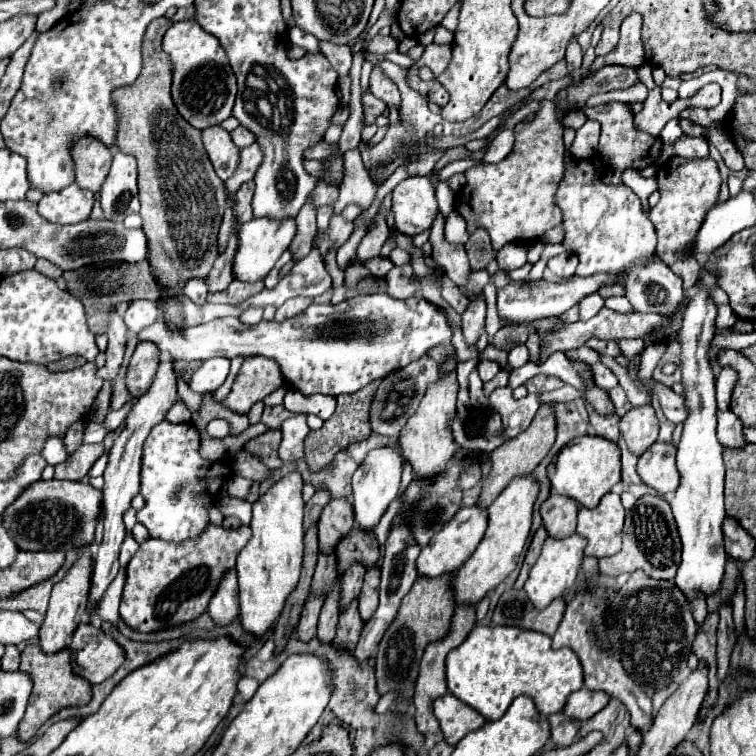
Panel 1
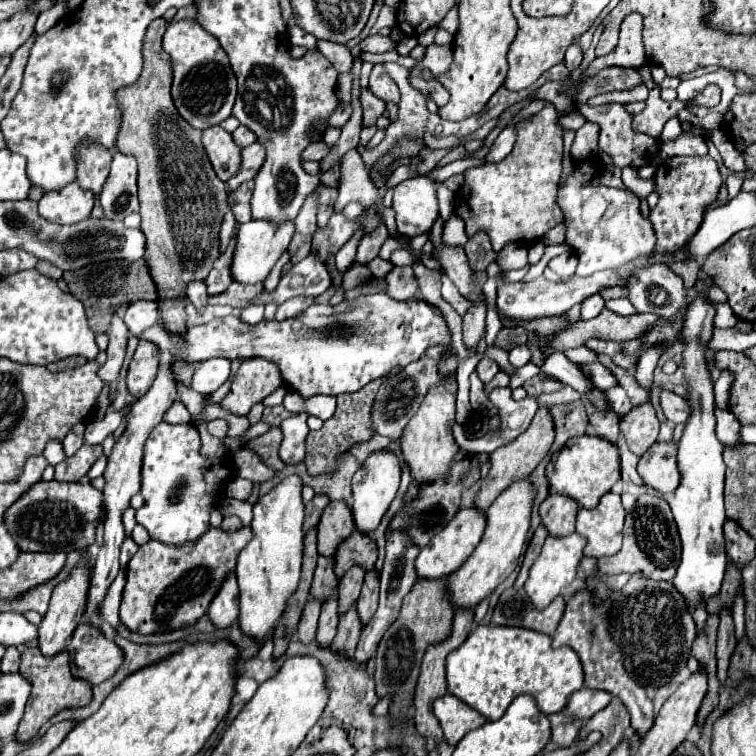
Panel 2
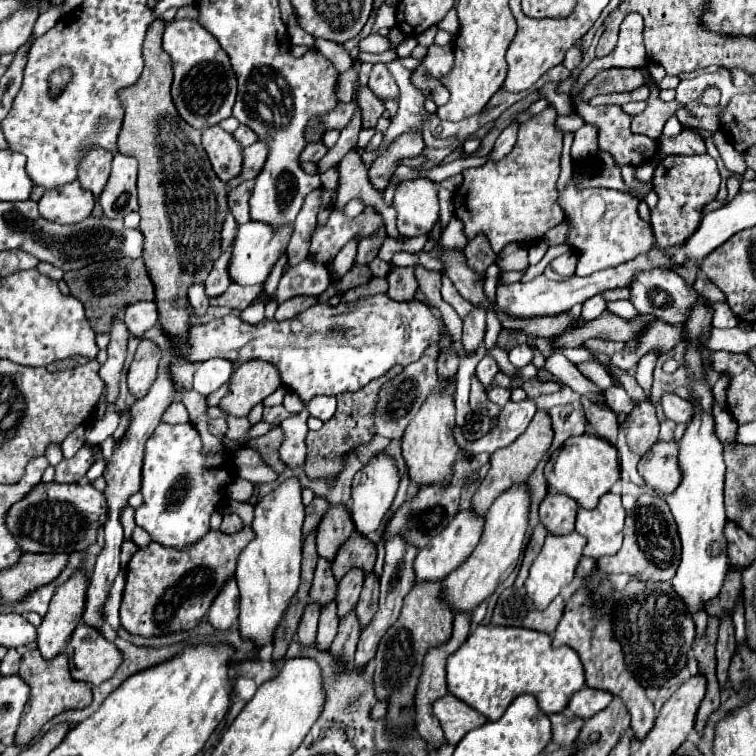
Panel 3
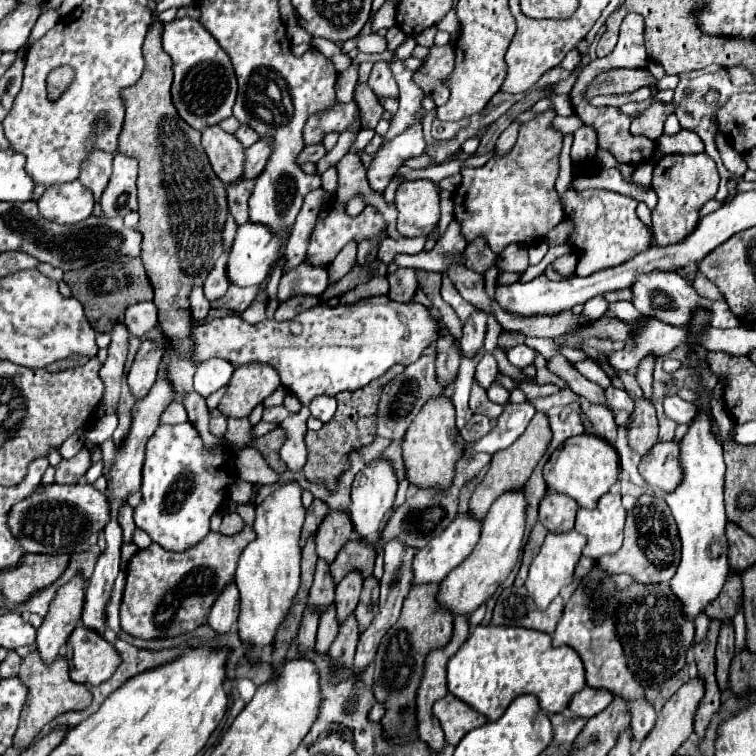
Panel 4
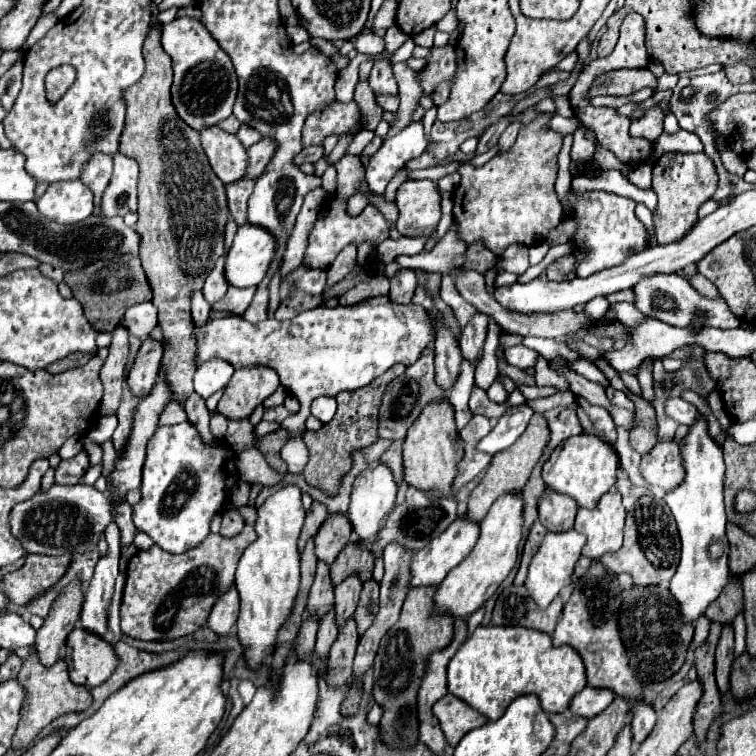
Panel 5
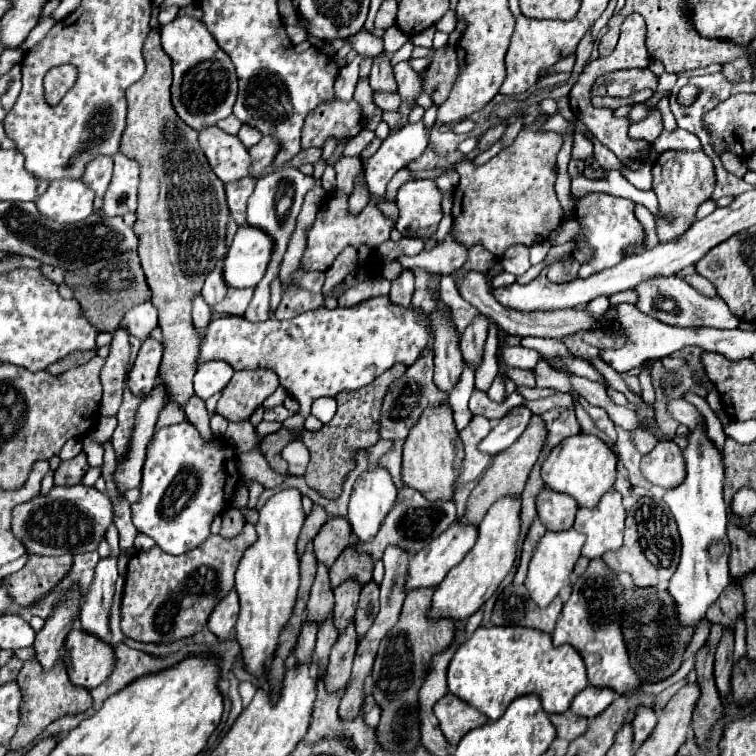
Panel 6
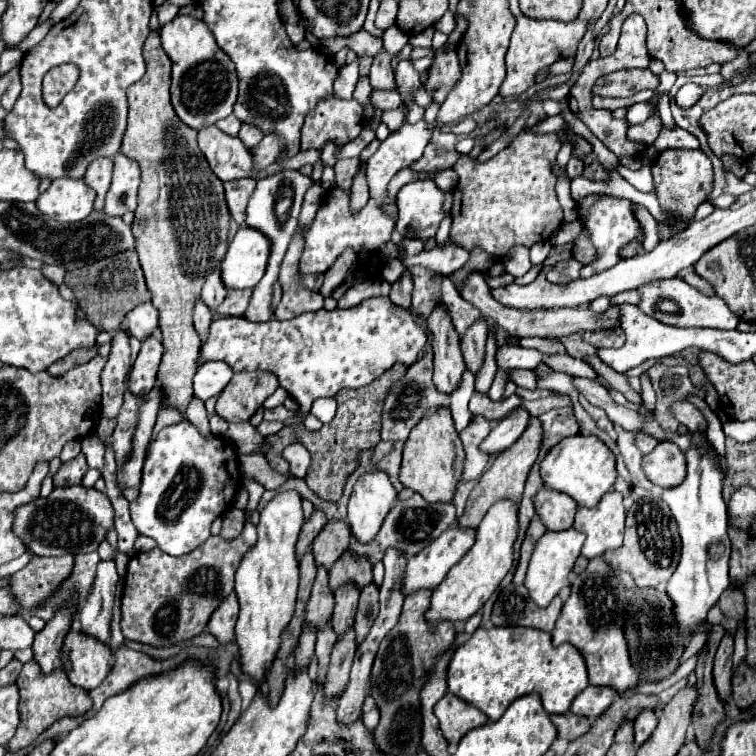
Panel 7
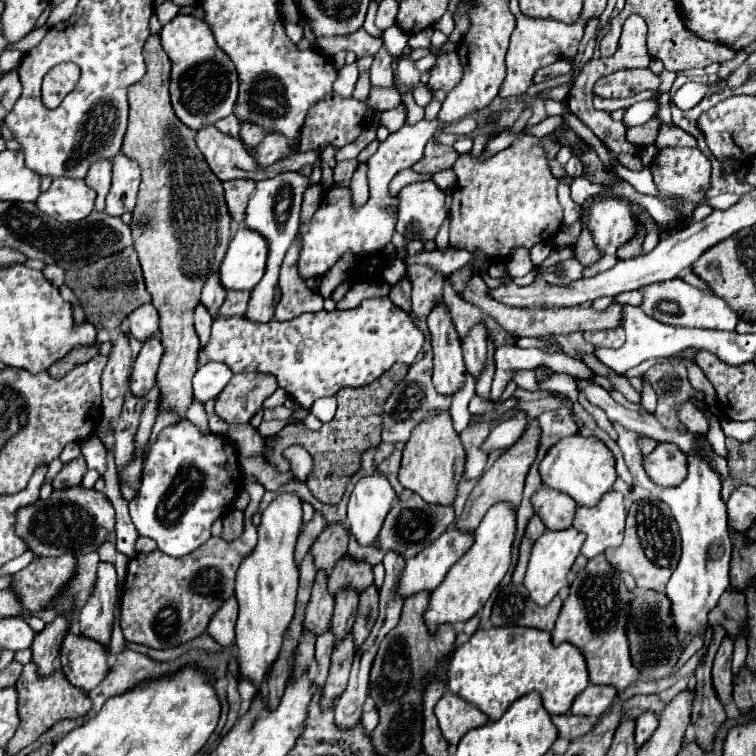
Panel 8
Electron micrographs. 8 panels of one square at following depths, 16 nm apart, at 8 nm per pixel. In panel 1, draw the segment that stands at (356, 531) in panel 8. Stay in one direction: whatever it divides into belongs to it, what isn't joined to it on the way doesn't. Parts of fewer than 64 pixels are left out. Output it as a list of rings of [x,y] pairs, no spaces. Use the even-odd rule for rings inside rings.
[[[376,448],[372,450],[364,464],[354,472],[352,478],[352,508],[354,508],[354,518],[358,522],[358,528],[364,532],[372,532],[390,502],[396,498],[400,490],[400,476],[402,476],[402,450],[400,448]]]

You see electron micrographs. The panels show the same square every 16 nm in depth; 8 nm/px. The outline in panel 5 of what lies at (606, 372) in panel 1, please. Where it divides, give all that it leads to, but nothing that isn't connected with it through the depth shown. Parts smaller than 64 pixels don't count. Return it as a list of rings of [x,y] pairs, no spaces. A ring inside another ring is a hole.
[[[567,359],[565,360],[572,370],[588,380],[602,384],[604,388],[607,388],[610,385],[604,374],[590,360],[582,359],[574,362]]]

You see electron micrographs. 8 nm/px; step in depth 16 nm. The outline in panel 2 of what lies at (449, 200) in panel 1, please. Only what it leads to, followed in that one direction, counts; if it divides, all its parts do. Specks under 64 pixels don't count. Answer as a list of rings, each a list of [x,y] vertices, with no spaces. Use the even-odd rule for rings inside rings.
[[[438,184],[438,200],[440,200],[440,218],[446,224],[454,210],[454,194],[446,186]]]

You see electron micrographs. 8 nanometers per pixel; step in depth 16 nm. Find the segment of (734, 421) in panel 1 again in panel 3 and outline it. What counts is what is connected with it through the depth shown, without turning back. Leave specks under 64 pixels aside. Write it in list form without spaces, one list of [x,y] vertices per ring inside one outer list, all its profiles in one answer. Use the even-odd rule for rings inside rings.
[[[726,410],[720,412],[720,416],[714,416],[714,420],[716,420],[716,434],[718,434],[718,438],[720,438],[722,442],[736,440],[734,430],[738,428],[738,424],[736,424],[736,420],[734,420]]]

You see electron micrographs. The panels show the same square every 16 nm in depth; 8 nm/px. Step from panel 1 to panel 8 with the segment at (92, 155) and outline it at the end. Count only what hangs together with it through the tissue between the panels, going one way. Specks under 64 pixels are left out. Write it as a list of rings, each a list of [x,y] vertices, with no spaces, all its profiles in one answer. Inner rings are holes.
[[[100,160],[92,166],[92,170],[88,170],[88,174],[84,178],[86,184],[98,192],[98,198],[96,198],[98,212],[104,210],[104,200],[110,190],[110,174],[112,174],[112,164],[108,160]]]

